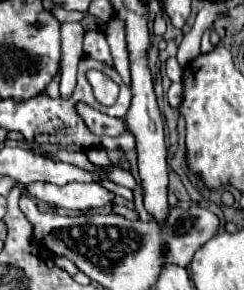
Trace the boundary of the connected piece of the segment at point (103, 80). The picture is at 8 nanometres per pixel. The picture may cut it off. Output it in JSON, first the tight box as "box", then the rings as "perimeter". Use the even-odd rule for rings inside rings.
{"box":[88,71,120,107],"perimeter":[[[88,71],[88,83],[92,85],[94,97],[96,97],[96,101],[100,105],[108,107],[108,105],[116,103],[120,87],[114,81],[110,81],[104,73],[100,73],[100,71]]]}

